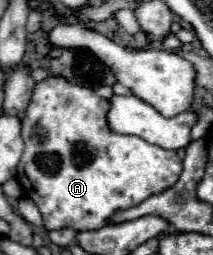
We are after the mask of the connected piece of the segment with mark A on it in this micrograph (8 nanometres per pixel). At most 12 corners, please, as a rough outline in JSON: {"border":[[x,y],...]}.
{"border":[[48,77],[16,179],[48,231],[100,229],[172,187],[176,151],[112,133]]}

